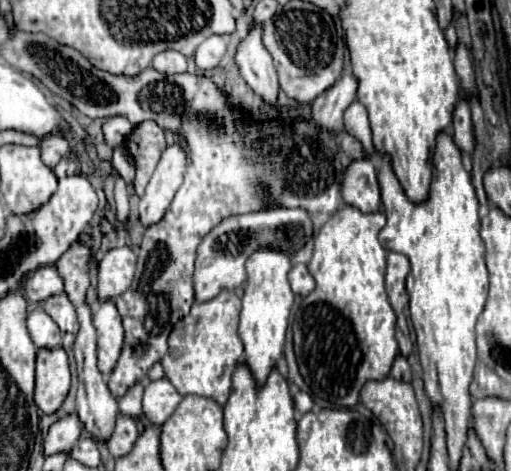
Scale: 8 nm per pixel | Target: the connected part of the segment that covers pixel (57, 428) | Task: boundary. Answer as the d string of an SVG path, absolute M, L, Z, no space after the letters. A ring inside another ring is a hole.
M65 416L59 422L55 422L49 428L49 434L45 438L45 454L57 454L57 452L69 452L77 438L81 436L83 424L77 416Z

